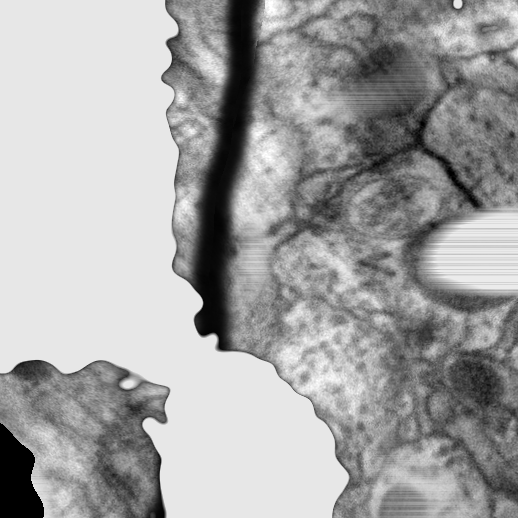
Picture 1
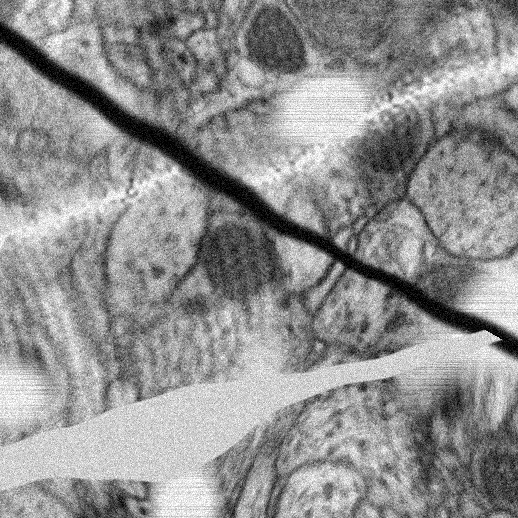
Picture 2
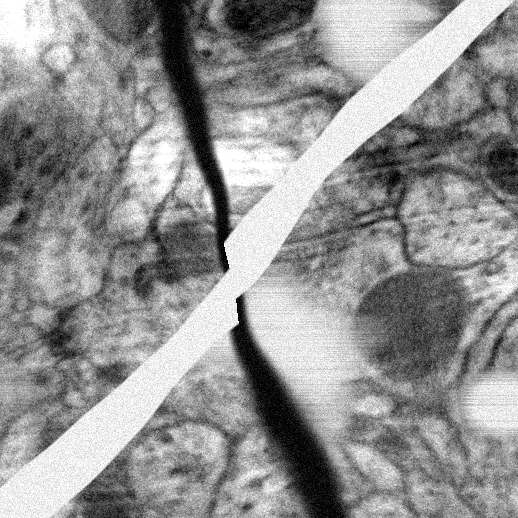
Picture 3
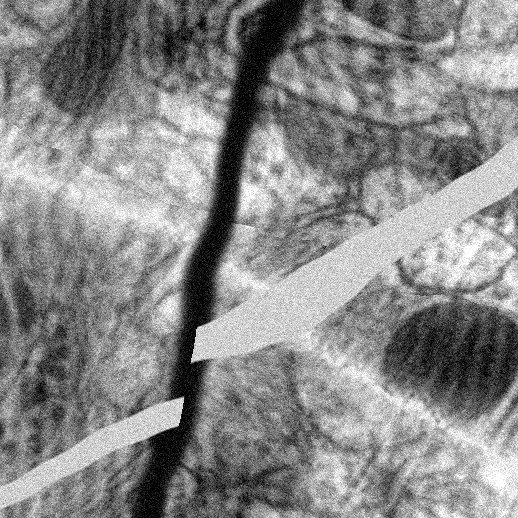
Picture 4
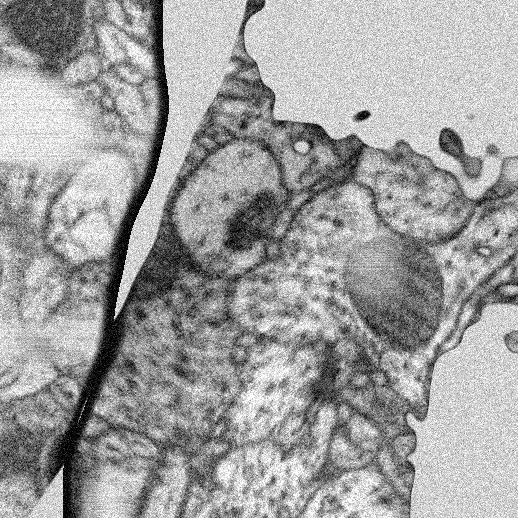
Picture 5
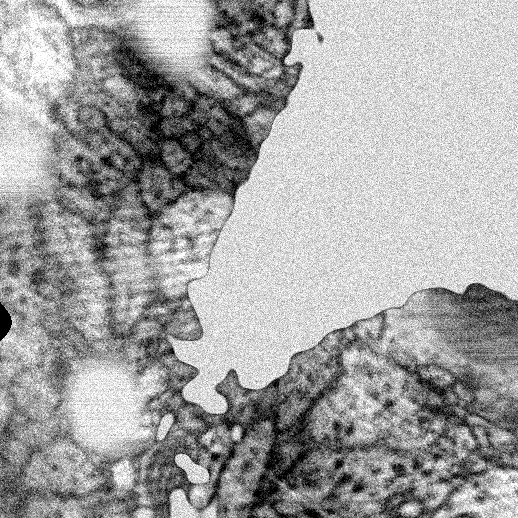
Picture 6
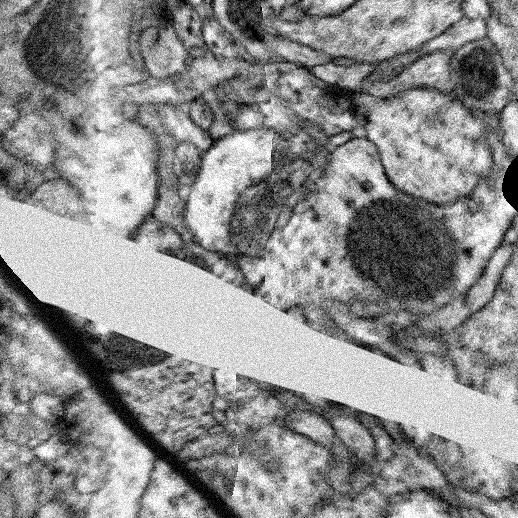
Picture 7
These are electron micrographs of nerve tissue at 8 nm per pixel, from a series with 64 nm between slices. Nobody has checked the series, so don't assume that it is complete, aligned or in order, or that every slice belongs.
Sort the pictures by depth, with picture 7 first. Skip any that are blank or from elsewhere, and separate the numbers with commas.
7, 3, 4, 5, 6, 1, 2

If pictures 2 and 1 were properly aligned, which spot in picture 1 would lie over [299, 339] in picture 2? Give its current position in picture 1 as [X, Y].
[260, 285]

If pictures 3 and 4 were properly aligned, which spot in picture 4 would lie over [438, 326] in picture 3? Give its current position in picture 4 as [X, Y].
[487, 368]

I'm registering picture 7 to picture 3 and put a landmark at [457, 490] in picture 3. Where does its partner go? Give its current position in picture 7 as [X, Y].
[418, 449]

